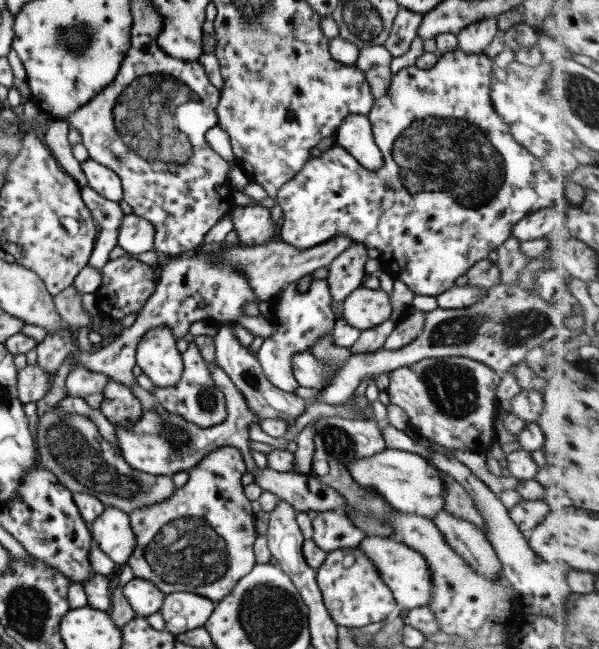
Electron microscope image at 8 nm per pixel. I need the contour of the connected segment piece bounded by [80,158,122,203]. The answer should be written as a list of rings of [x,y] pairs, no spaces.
[[[89,158],[80,162],[80,164],[88,188],[91,188],[99,197],[106,200],[115,203],[122,201],[119,177],[112,170]]]

